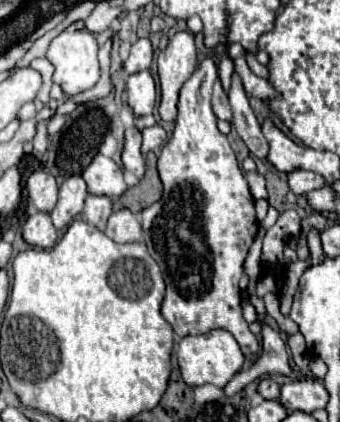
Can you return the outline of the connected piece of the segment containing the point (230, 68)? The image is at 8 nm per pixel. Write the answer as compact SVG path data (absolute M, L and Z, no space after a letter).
M224 53L224 57L220 59L220 83L222 83L226 93L230 89L230 77L232 77L232 73L234 73L234 63L230 61L228 53Z

